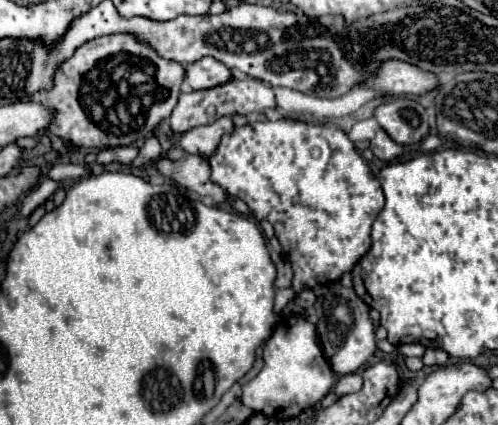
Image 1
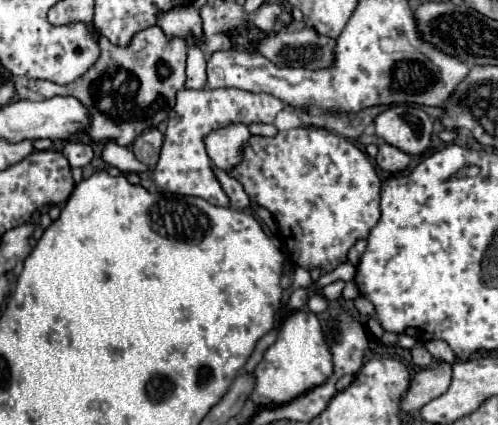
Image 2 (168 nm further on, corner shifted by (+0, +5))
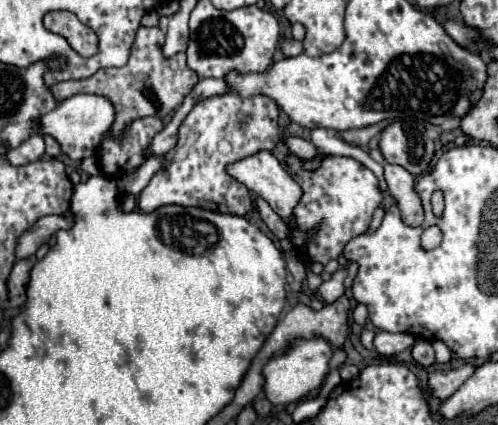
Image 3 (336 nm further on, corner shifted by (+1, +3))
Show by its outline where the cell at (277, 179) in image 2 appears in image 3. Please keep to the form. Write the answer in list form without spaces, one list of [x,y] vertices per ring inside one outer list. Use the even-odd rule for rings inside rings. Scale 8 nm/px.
[[[294,154],[288,156],[288,172],[304,190],[300,206],[296,206],[296,220],[302,230],[316,228],[314,238],[302,250],[302,256],[310,262],[326,264],[330,258],[338,258],[342,248],[354,236],[366,232],[374,210],[382,204],[382,192],[378,178],[360,162],[344,156],[316,156],[312,160],[300,160]],[[316,166],[316,170],[308,170]]]

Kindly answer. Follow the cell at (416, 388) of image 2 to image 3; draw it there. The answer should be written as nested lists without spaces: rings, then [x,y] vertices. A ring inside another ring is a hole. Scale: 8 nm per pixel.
[[[464,364],[458,368],[450,368],[450,370],[436,370],[430,374],[430,388],[432,394],[440,400],[450,398],[472,374],[474,374],[476,366],[474,364]]]

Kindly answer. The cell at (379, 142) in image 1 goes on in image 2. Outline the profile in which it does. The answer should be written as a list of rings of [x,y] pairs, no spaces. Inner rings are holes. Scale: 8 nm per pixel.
[[[383,142],[383,144],[379,144],[379,154],[377,154],[375,160],[377,160],[379,168],[395,174],[395,172],[401,172],[401,170],[405,170],[409,166],[411,156],[405,154],[403,150],[399,150],[399,148]]]

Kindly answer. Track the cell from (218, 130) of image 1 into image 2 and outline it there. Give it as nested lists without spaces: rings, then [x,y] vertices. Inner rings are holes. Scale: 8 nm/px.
[[[227,124],[205,136],[207,154],[221,170],[231,170],[241,160],[243,142],[251,136],[245,124]]]

